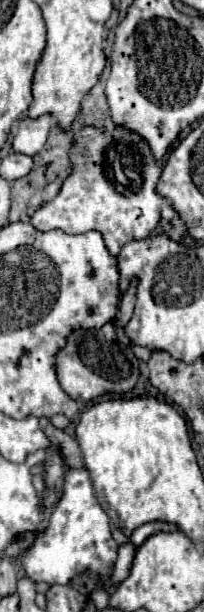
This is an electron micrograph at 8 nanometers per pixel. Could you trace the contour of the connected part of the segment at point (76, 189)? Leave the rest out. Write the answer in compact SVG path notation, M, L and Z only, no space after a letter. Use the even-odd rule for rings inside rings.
M82 126L72 140L68 158L70 170L60 192L50 202L44 202L30 218L30 224L36 230L48 232L58 228L66 234L98 230L114 256L118 256L126 242L150 236L160 222L166 198L156 192L162 168L142 136L122 126Z

